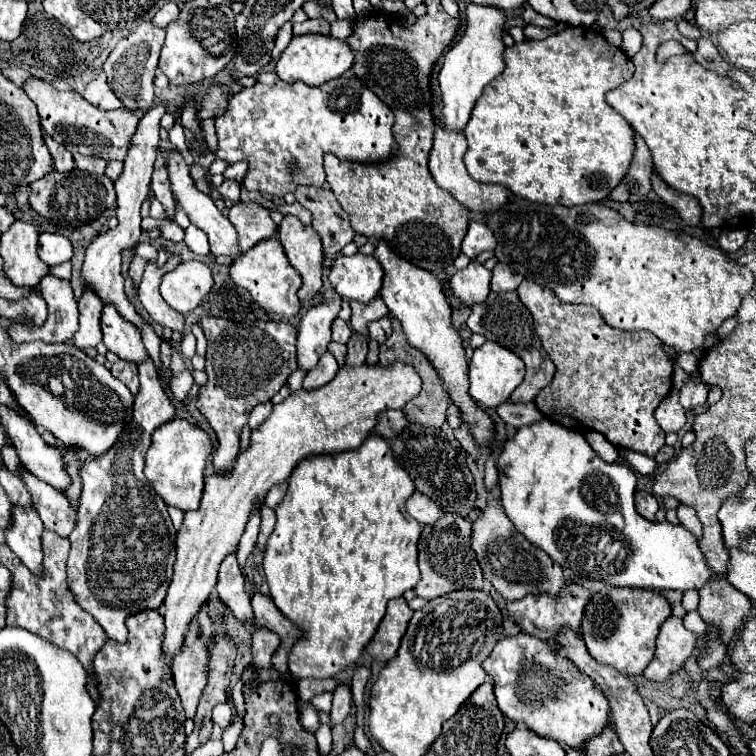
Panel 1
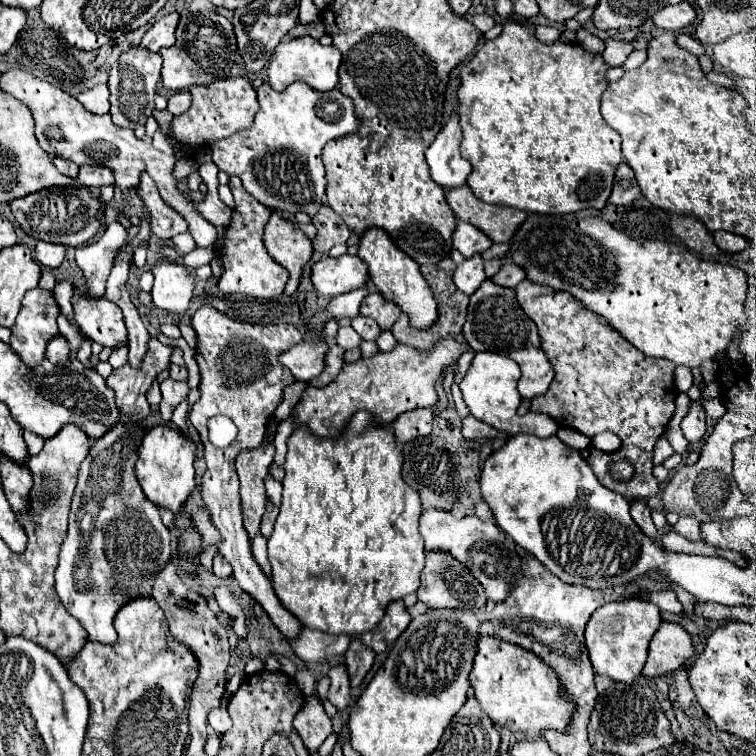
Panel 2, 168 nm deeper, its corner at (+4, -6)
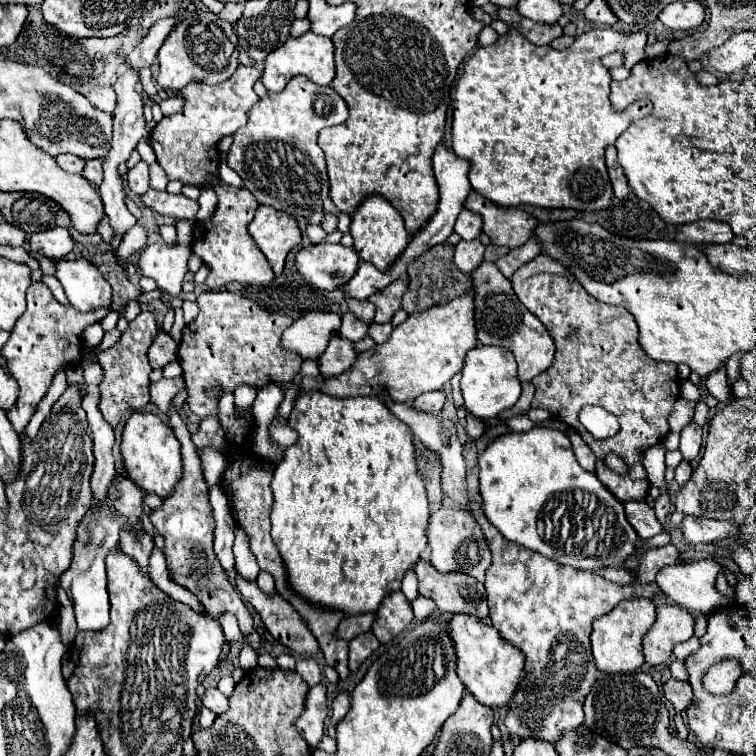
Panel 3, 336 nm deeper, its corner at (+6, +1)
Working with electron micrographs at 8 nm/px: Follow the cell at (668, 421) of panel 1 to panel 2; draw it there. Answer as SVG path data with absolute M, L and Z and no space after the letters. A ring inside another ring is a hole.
M662 434L660 436L660 440L658 440L658 444L656 444L656 454L654 454L654 464L660 464L660 462L664 462L668 456L672 456L674 454L674 450L672 450L672 446L670 446L670 442L668 442L668 438L666 438L666 434Z

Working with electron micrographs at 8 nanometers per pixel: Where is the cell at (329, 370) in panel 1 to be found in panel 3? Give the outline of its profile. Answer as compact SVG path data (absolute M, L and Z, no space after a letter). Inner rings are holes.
M334 335L330 339L326 351L318 359L320 373L326 373L326 377L336 377L336 375L344 373L346 369L350 369L354 365L354 361L356 361L354 343L340 335Z

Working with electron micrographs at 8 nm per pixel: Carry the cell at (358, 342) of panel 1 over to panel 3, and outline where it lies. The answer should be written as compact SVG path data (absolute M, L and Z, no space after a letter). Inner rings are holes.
M370 323L368 335L370 335L376 343L384 343L384 341L390 337L392 329L394 329L394 327L392 327L390 323L382 323L382 325L378 325L378 323Z

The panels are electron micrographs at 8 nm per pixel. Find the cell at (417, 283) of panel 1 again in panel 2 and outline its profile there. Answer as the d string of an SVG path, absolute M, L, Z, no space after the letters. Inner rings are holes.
M372 228L362 234L360 240L360 250L358 256L368 264L370 280L376 284L378 292L392 304L396 304L410 320L410 326L416 330L428 330L430 326L436 324L438 320L438 302L426 284L420 266L410 258L400 252L392 240L388 240L386 232L380 232L380 228Z

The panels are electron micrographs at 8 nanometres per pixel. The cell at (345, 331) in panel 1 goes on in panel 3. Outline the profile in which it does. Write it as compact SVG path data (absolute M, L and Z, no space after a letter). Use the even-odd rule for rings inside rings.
M346 313L344 317L342 317L342 327L340 327L340 335L344 335L344 337L348 337L350 341L360 341L360 339L364 339L366 337L366 333L368 333L368 323L364 323L364 321L360 321L354 313Z

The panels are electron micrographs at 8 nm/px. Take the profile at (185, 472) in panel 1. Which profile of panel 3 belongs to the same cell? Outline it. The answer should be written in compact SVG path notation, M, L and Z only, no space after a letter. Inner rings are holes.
M132 413L122 431L120 455L124 459L126 475L146 493L156 493L160 499L166 499L178 477L182 477L182 459L180 445L174 437L170 425L152 413Z

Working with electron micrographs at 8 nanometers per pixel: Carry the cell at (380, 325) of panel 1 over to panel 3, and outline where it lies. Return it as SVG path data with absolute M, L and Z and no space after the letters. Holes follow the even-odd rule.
M346 297L346 301L348 301L348 307L350 307L350 311L358 317L358 319L362 319L362 321L366 321L366 323L372 323L372 319L374 319L374 305L368 301L368 299L354 299L354 297Z

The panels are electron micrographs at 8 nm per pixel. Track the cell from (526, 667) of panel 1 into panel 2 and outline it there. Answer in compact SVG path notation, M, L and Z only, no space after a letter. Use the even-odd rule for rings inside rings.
M480 634L470 684L476 700L492 722L514 734L540 738L544 730L566 732L576 712L576 704L568 700L558 674L540 656L496 636Z

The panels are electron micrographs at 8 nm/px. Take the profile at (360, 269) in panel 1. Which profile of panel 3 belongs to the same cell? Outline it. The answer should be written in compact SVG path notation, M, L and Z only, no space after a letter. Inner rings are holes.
M320 243L302 247L296 253L296 269L298 273L314 287L332 291L336 287L346 287L350 277L358 269L358 255L352 247Z

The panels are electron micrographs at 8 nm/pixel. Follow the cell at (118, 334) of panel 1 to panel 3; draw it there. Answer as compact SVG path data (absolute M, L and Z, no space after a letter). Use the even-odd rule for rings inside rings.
M58 259L54 261L54 277L62 283L68 301L78 311L94 311L98 307L110 307L112 289L102 277L96 265L86 259Z

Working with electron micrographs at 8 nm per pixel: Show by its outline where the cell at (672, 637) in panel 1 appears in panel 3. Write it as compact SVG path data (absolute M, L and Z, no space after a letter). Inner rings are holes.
M662 603L656 607L656 621L644 635L644 657L648 665L662 665L672 655L674 645L684 643L694 633L694 617L690 611Z

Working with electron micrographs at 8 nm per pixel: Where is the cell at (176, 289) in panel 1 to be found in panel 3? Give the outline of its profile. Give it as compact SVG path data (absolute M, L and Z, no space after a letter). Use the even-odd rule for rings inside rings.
M154 243L142 249L138 259L138 269L144 277L152 277L158 287L172 297L182 291L182 279L188 271L188 247L180 245L166 245L166 243Z

